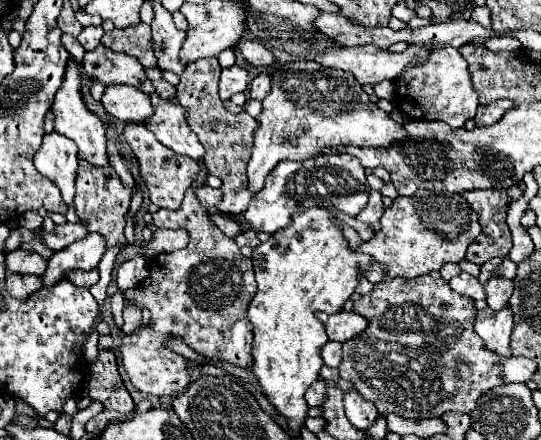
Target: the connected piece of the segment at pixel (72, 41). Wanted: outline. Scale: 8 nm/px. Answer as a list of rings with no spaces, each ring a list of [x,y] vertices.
[[[63,34],[61,36],[61,40],[63,46],[65,47],[65,49],[67,49],[70,55],[75,57],[74,59],[77,62],[81,62],[86,51],[78,42],[78,40],[69,34]]]

